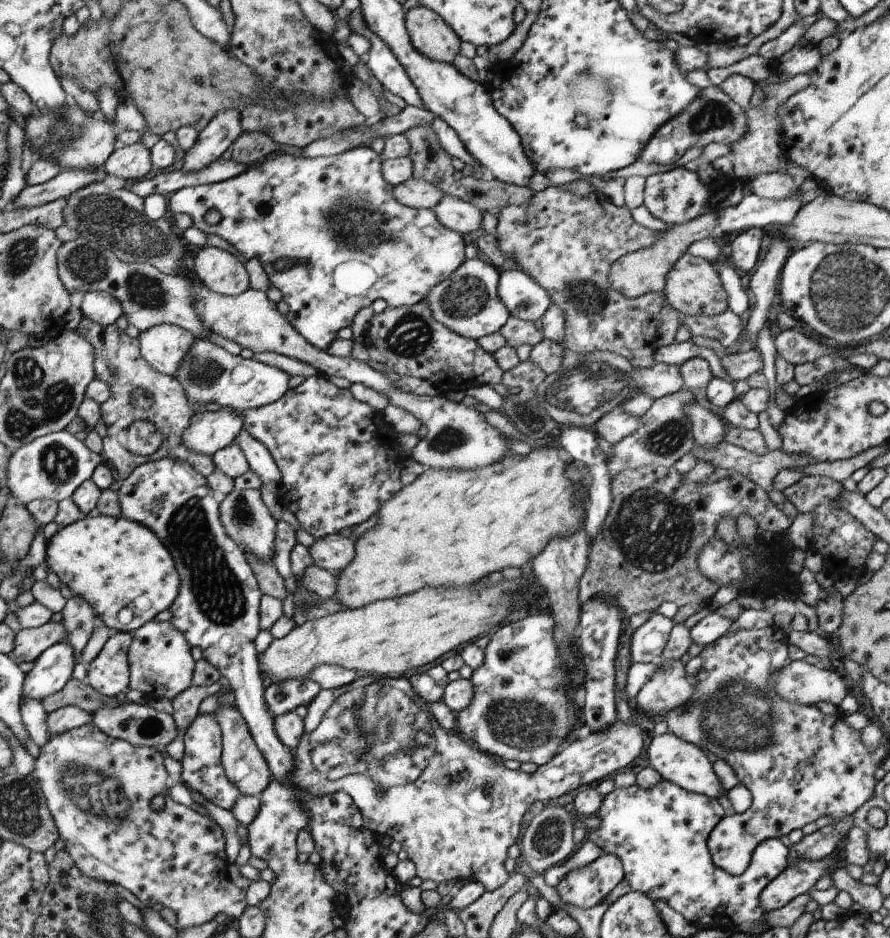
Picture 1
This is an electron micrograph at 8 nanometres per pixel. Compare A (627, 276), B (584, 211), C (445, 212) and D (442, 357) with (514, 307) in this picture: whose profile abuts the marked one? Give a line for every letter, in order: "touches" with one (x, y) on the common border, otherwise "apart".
A: apart
B: touches (537, 283)
C: apart
D: apart

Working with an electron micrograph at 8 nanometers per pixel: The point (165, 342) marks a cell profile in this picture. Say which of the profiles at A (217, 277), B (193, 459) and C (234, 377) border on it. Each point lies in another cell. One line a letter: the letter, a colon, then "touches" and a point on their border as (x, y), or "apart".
A: apart
B: touches (149, 362)
C: touches (183, 357)

